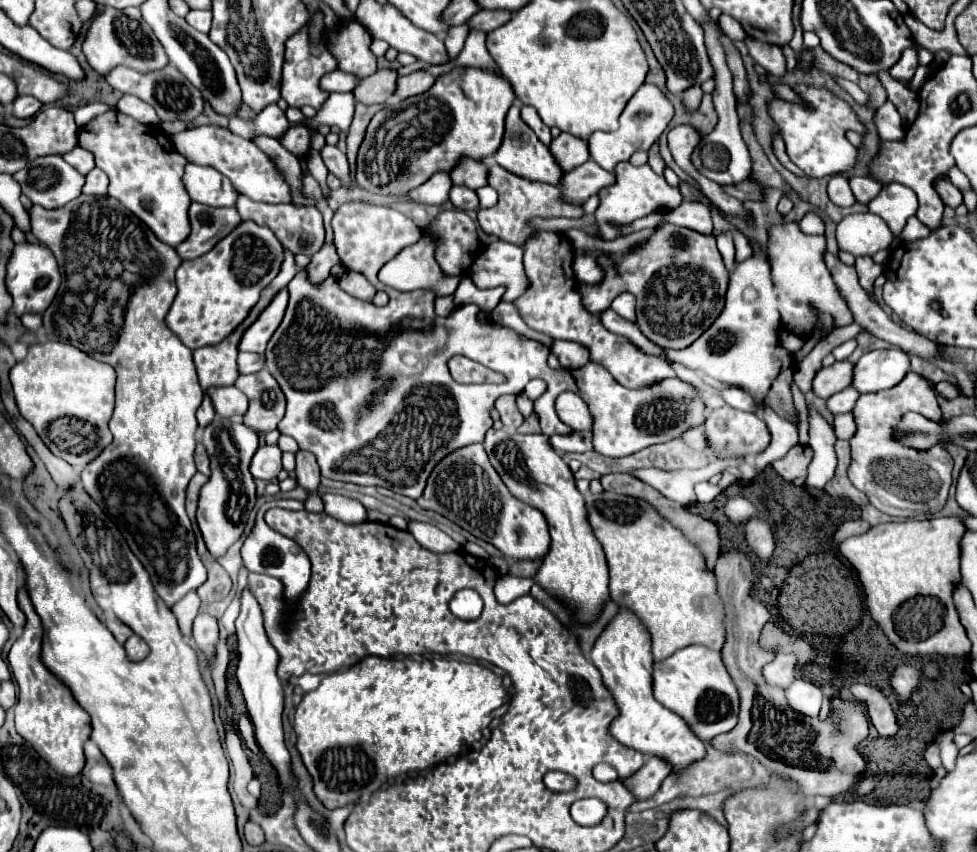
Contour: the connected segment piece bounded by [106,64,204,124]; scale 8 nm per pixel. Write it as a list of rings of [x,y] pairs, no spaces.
[[[168,64],[166,68],[162,68],[158,72],[150,72],[150,74],[140,74],[140,72],[132,70],[132,68],[118,66],[106,76],[106,82],[112,88],[120,90],[122,94],[134,94],[140,100],[148,102],[156,110],[156,114],[160,116],[162,122],[180,120],[180,122],[190,124],[194,118],[198,118],[204,112],[204,96],[202,96],[202,92],[196,90],[192,86],[192,82],[188,78],[184,78],[184,74],[180,74],[180,70],[176,70],[172,64]]]

